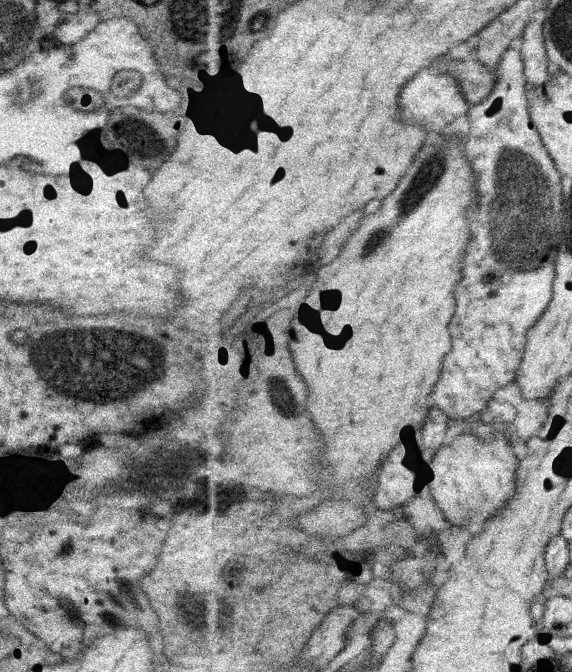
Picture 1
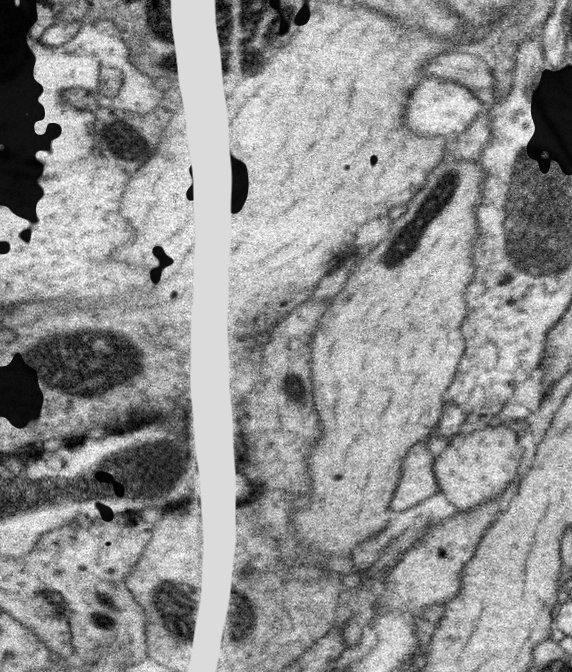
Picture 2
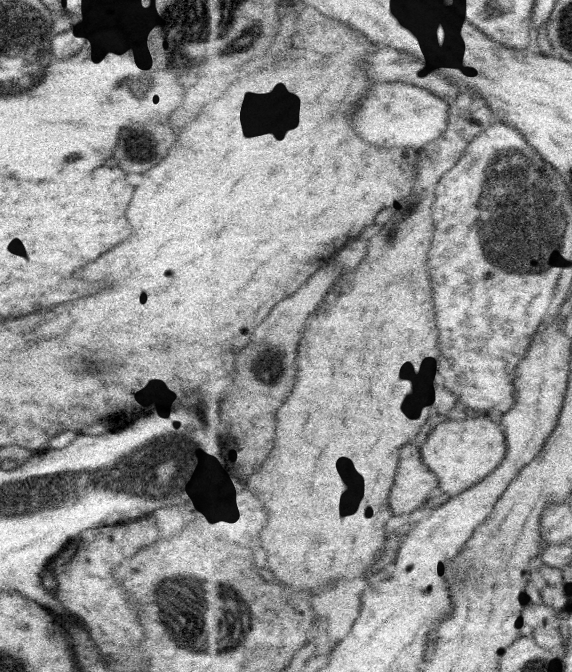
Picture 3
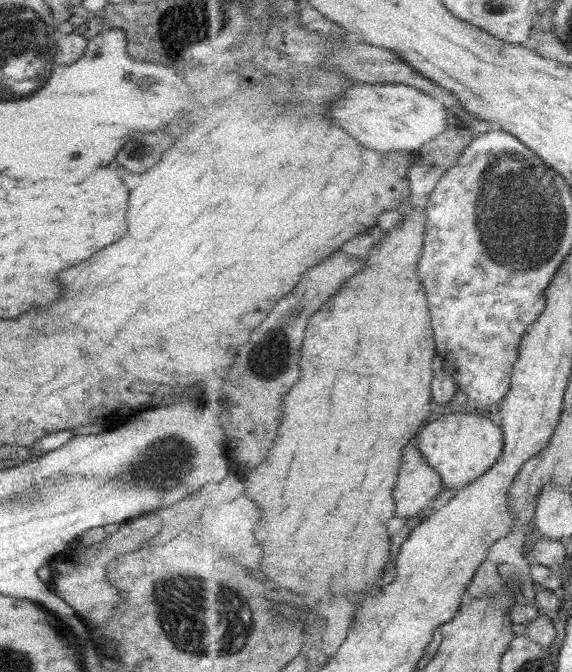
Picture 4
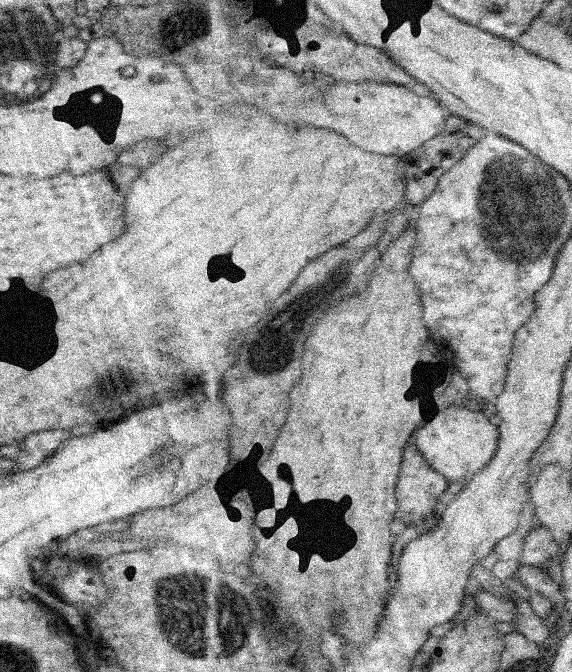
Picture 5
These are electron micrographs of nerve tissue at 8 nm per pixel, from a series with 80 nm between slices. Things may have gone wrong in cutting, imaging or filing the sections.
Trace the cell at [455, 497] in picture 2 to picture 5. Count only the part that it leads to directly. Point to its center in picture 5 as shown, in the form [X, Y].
[460, 443]

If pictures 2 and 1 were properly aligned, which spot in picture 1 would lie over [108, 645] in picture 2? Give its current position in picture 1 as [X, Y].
[116, 645]

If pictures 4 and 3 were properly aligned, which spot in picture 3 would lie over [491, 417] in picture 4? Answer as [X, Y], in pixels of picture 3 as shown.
[491, 417]

